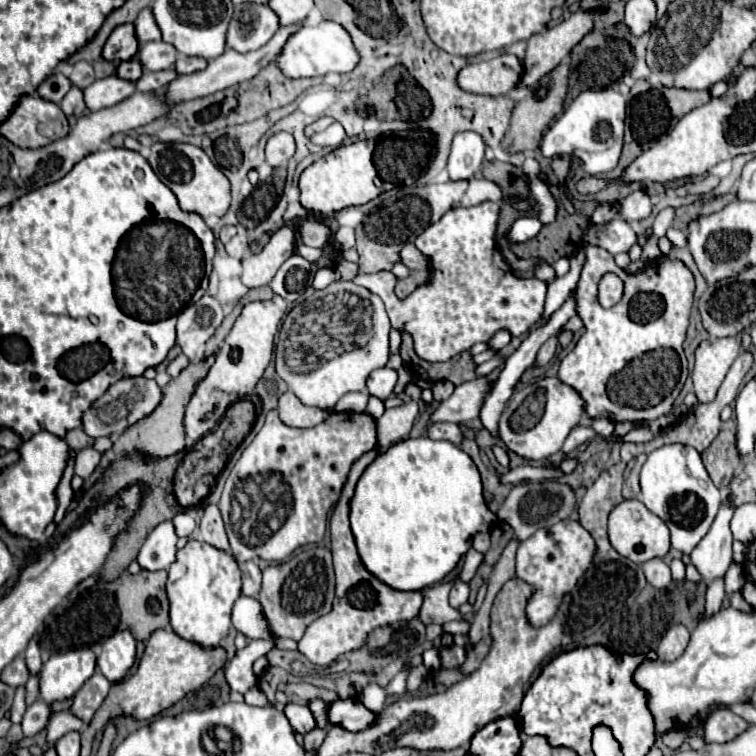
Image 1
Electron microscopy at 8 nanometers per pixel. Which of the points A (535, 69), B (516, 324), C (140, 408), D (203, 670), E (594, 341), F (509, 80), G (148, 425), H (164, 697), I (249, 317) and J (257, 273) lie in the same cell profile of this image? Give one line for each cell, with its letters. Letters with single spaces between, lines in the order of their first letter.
A
B
C
D H
E
F
G
I
J

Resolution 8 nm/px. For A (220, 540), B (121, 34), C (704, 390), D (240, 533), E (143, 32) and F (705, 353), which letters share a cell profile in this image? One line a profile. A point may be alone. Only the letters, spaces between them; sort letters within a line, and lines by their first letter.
A
B
C F
D
E

